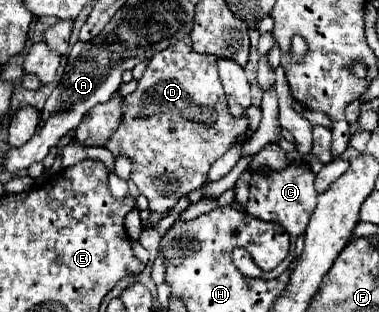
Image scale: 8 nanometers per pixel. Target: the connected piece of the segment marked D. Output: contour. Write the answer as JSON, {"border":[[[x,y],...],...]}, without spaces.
{"border":[[[185,36],[177,44],[165,48],[163,52],[157,52],[149,60],[137,90],[123,98],[121,126],[107,140],[105,148],[109,148],[115,156],[123,154],[131,158],[133,162],[131,180],[141,190],[141,194],[149,200],[149,208],[153,212],[167,212],[177,204],[179,198],[201,188],[207,180],[211,164],[221,154],[225,154],[227,148],[235,142],[235,138],[245,132],[249,126],[247,118],[231,116],[215,62],[217,58],[213,54],[195,52],[191,46],[191,38]]]}

